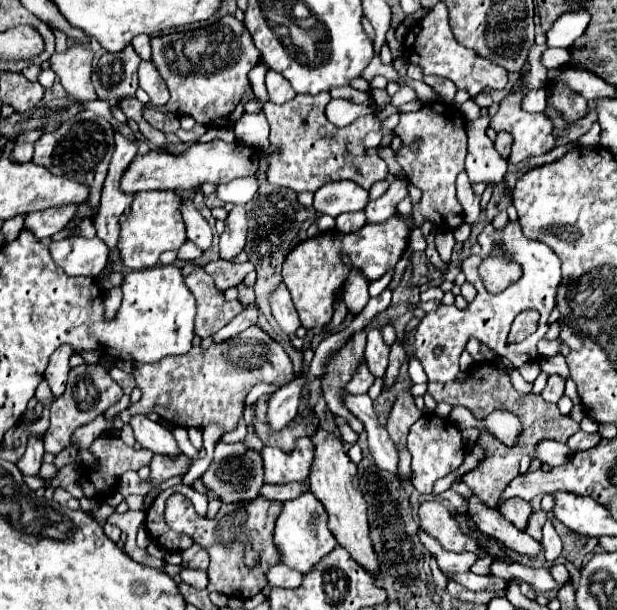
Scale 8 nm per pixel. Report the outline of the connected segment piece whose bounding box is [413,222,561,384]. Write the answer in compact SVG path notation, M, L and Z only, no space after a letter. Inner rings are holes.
M509 222L505 230L495 230L491 224L479 234L479 244L481 244L481 254L479 256L469 256L467 260L463 260L463 272L467 276L467 282L475 284L477 288L477 296L473 302L467 304L465 310L459 310L455 306L441 306L435 312L427 314L421 324L417 326L415 332L415 340L413 340L413 354L421 360L425 374L429 378L429 382L453 382L459 374L459 359L461 352L465 350L467 338L475 336L481 344L489 346L491 350L495 350L497 354L503 356L503 360L507 360L513 368L523 366L529 360L537 360L537 342L541 338L545 338L547 330L549 330L549 314L555 306L555 296L557 296L557 288L559 288L559 280L561 280L561 260L559 256L555 256L555 252L539 242L539 240L527 240L527 236L523 236L521 226L517 222ZM495 246L501 246L501 250L515 262L519 262L523 274L521 278L511 284L507 290L503 290L501 294L489 294L483 288L483 280L477 272L479 264L491 254L491 250ZM525 308L535 308L541 312L539 318L539 330L535 334L531 334L527 340L519 342L519 344L507 344L507 334L509 328L515 320L515 316L525 310ZM441 346L443 354L435 356L433 350Z

